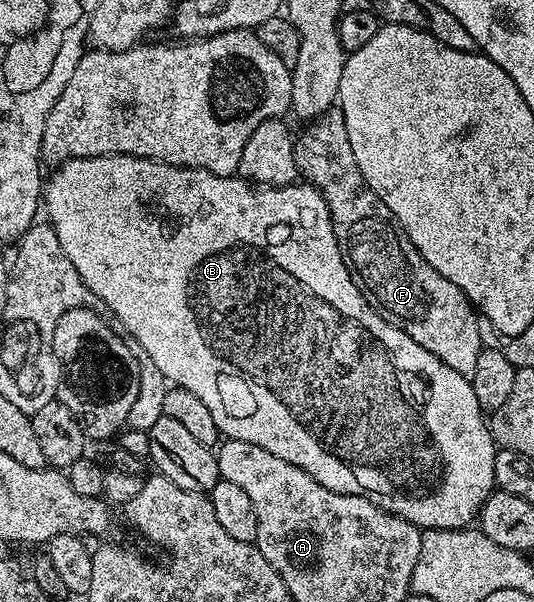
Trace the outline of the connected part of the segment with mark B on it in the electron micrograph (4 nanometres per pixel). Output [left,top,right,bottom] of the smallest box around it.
[45,155,497,531]

